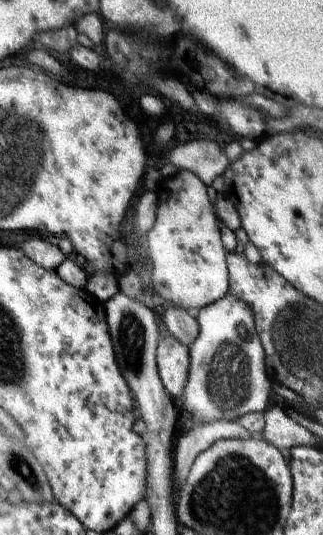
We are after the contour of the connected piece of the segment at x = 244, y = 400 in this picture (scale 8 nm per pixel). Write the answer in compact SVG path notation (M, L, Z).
M227 291L219 301L201 308L195 319L199 324L199 337L188 347L190 368L181 397L185 411L195 415L200 423L205 423L205 421L232 421L245 414L259 413L267 409L273 382L265 373L264 349L257 335L255 317L249 305Z

